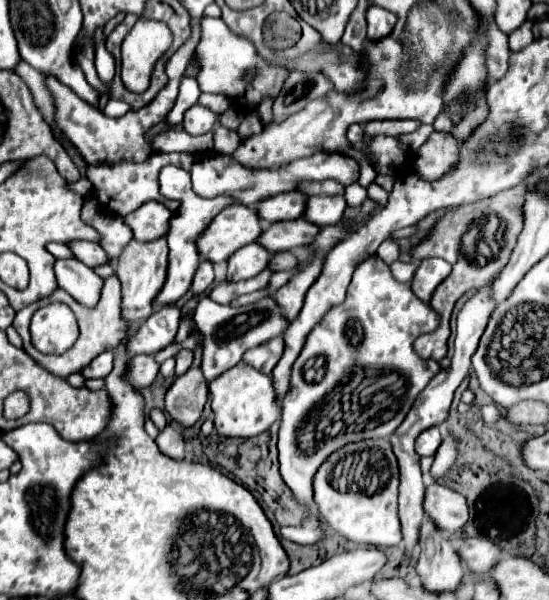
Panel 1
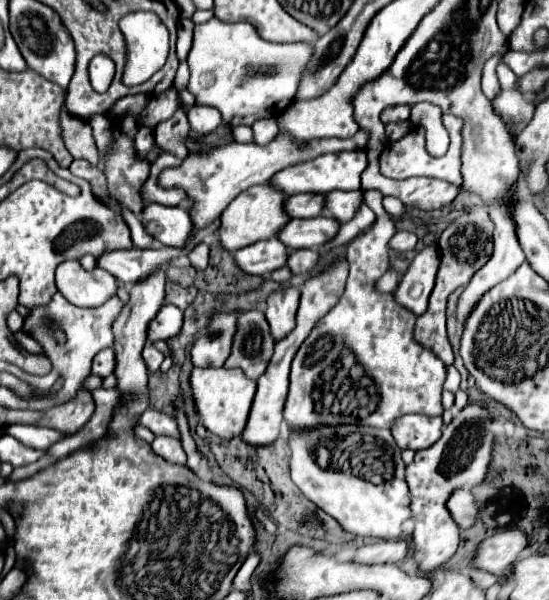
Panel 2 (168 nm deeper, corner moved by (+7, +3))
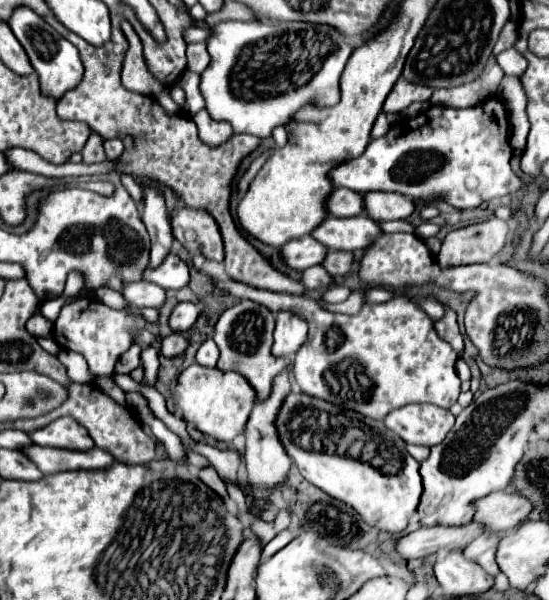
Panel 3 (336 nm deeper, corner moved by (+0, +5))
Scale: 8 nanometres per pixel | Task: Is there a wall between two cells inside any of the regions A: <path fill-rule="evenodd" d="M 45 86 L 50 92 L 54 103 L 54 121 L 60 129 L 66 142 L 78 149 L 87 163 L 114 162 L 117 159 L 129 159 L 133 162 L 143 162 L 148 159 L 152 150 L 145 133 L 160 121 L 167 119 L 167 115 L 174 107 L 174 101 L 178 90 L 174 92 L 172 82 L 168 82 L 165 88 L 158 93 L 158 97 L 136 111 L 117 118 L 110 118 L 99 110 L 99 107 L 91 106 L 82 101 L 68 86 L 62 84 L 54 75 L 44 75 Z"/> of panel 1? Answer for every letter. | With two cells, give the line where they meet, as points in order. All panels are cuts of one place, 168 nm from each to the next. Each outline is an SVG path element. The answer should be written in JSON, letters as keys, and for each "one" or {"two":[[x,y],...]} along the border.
{"A":"one"}

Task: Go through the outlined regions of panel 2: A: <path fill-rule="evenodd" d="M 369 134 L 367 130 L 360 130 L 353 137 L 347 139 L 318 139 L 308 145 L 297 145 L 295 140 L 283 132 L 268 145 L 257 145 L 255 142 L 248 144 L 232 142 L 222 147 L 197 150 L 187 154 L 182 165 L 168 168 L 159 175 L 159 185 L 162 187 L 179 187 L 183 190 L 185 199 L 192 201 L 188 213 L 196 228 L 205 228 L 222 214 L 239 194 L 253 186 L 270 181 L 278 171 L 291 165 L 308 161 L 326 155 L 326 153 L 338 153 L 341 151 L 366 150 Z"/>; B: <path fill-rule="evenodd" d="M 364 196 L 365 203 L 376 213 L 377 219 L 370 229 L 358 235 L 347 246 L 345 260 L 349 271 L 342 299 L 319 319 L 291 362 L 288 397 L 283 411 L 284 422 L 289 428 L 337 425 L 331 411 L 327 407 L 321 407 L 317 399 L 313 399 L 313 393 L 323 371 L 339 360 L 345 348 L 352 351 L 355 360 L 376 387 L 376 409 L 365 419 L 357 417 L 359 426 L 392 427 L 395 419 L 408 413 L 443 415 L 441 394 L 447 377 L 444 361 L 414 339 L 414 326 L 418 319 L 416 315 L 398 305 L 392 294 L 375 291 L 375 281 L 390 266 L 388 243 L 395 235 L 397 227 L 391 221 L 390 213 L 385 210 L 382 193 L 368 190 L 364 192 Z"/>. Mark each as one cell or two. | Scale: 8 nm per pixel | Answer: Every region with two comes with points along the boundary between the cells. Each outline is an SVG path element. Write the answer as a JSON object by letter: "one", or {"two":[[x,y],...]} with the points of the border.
{"A":"one","B":"one"}

